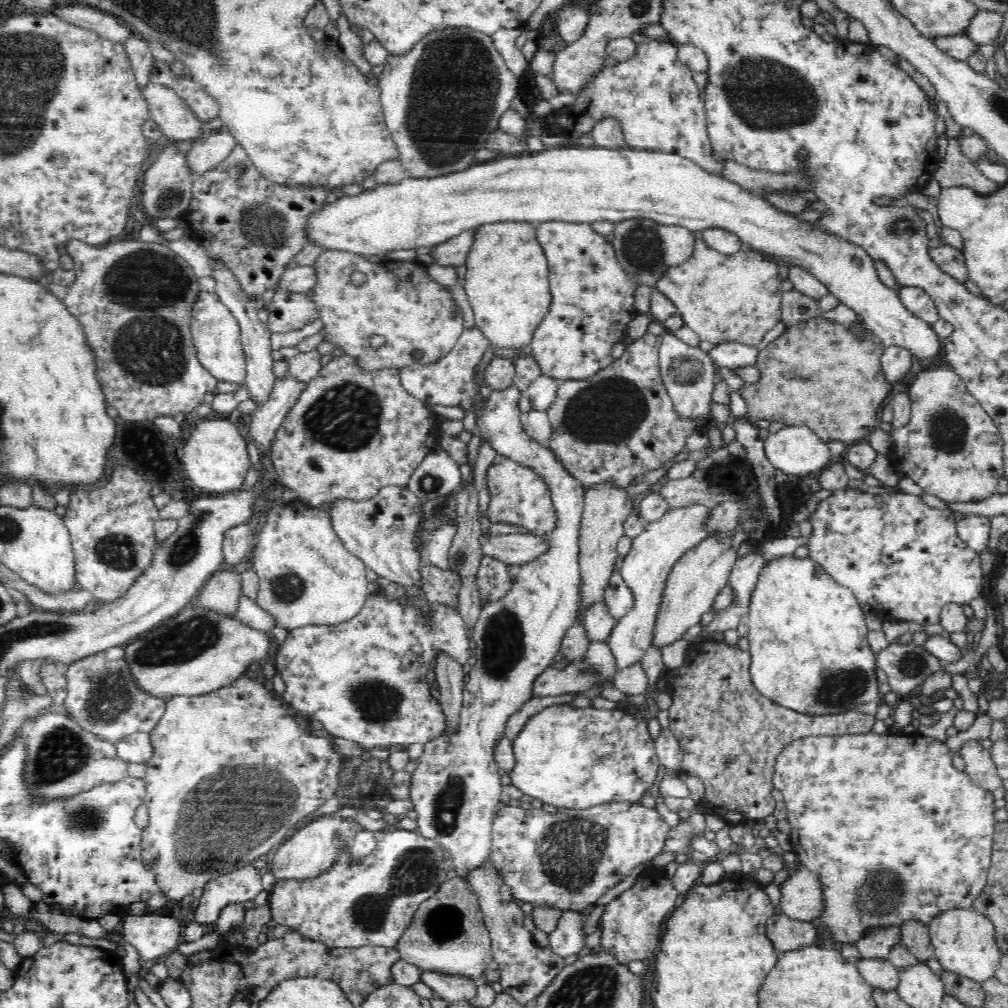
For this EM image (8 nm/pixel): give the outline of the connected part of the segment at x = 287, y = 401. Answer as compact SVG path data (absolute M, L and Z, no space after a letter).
M292 373L275 376L271 396L258 412L251 416L250 439L254 440L260 454L267 454L267 444L271 432L279 426L288 409L298 400L300 393L307 387L306 379Z

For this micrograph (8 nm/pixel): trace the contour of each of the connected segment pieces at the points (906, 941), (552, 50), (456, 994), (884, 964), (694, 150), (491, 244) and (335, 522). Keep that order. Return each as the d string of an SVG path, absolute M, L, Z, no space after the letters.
M902 919L898 925L899 942L907 946L916 960L927 961L934 958L935 952L926 923L914 919Z
M558 10L548 12L545 16L546 18L541 21L538 28L538 36L534 38L534 50L536 52L546 52L556 59L572 43L565 40L560 33Z
M420 971L419 981L447 1003L474 999L480 981L462 975L449 975L438 971Z
M860 956L853 963L863 979L872 987L894 989L898 980L897 969L882 957Z
M651 39L638 44L634 59L605 68L571 108L571 114L557 112L554 123L559 130L572 126L572 136L568 138L590 131L602 114L613 114L622 124L627 148L676 153L710 174L724 174L724 164L712 158L707 142L704 99L692 80L692 72L678 61L673 42Z
M496 221L481 224L471 231L471 243L464 255L464 292L475 325L496 348L523 348L529 344L532 331L546 316L551 303L547 258L538 240L536 224L528 221Z
M382 485L370 498L332 497L322 508L327 511L330 525L342 539L344 547L365 565L366 570L372 570L389 581L405 584L406 595L418 595L420 559L414 553L410 539L420 521L420 504L422 500L404 486Z

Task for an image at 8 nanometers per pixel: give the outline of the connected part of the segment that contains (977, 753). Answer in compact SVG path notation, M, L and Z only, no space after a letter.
M966 739L965 743L960 746L958 754L965 762L965 772L972 783L992 792L1003 786L1003 780L998 778L990 751L986 750L979 740Z

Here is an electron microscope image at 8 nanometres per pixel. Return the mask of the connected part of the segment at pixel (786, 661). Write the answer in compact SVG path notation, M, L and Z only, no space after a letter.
M782 554L768 558L756 575L743 617L748 626L749 673L754 686L776 703L811 715L831 715L857 708L864 702L881 702L875 655L866 639L868 631L860 606L851 591L837 584L809 556Z

